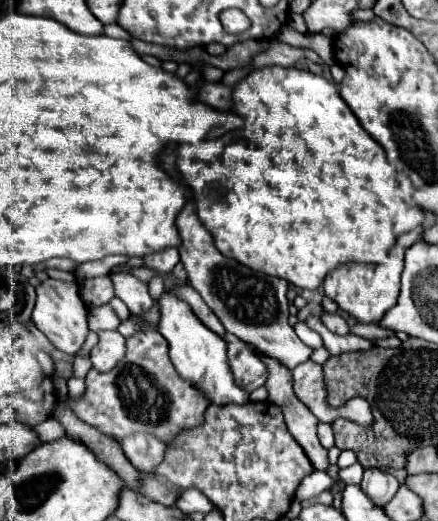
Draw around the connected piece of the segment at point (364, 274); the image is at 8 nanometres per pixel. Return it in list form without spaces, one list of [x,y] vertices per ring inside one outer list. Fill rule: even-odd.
[[[410,230],[402,234],[396,242],[396,248],[390,252],[386,262],[382,264],[344,264],[342,268],[336,268],[334,272],[326,274],[324,280],[324,294],[332,298],[338,308],[346,314],[350,314],[360,324],[378,324],[384,314],[396,304],[400,294],[400,272],[404,268],[404,250],[416,242],[418,230]]]

